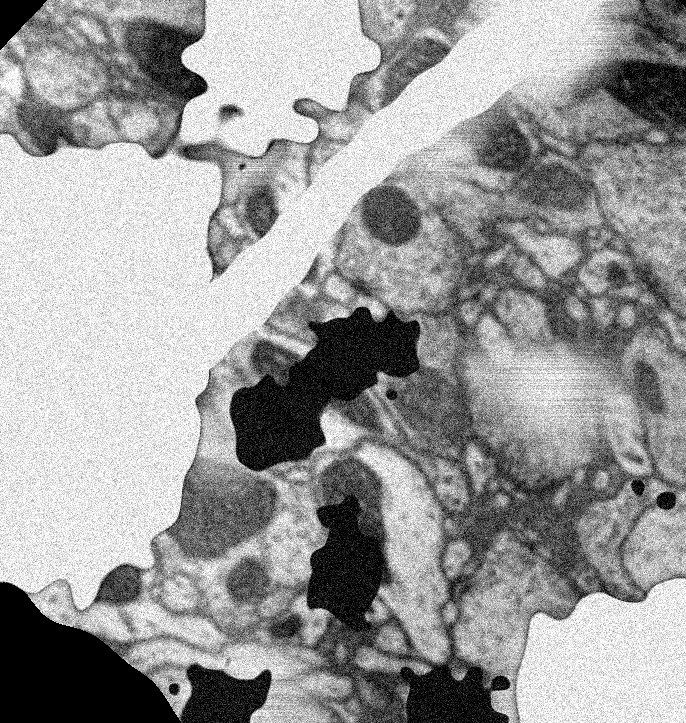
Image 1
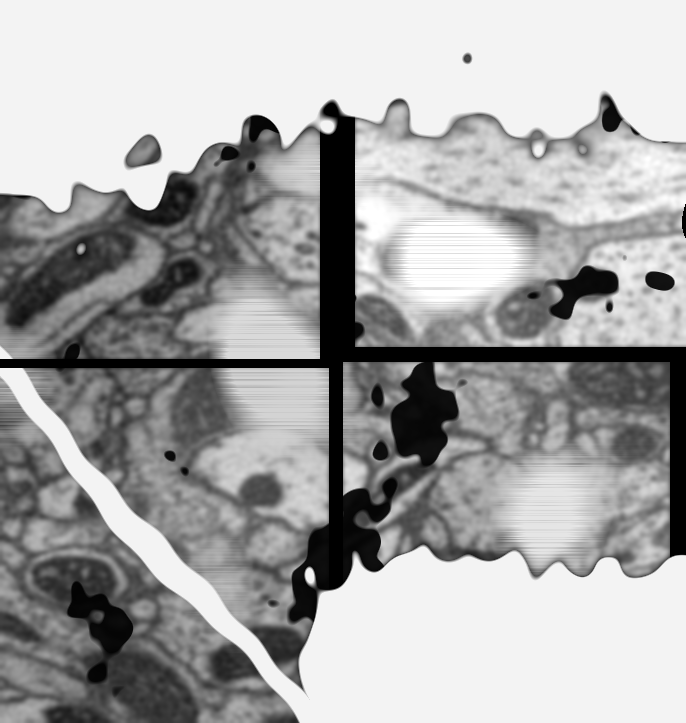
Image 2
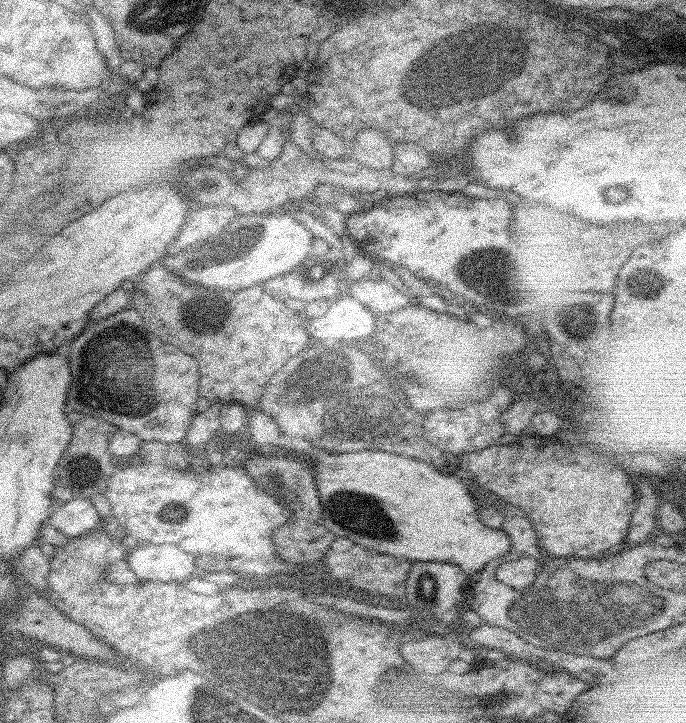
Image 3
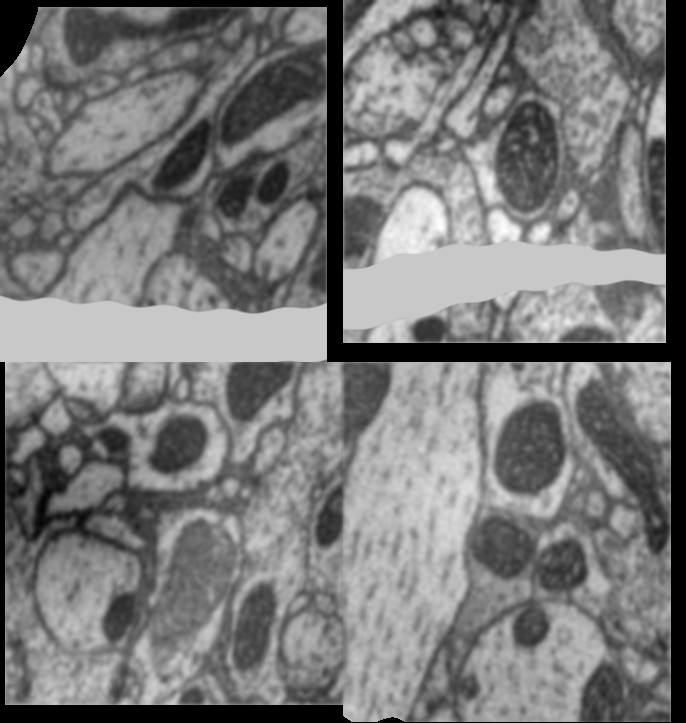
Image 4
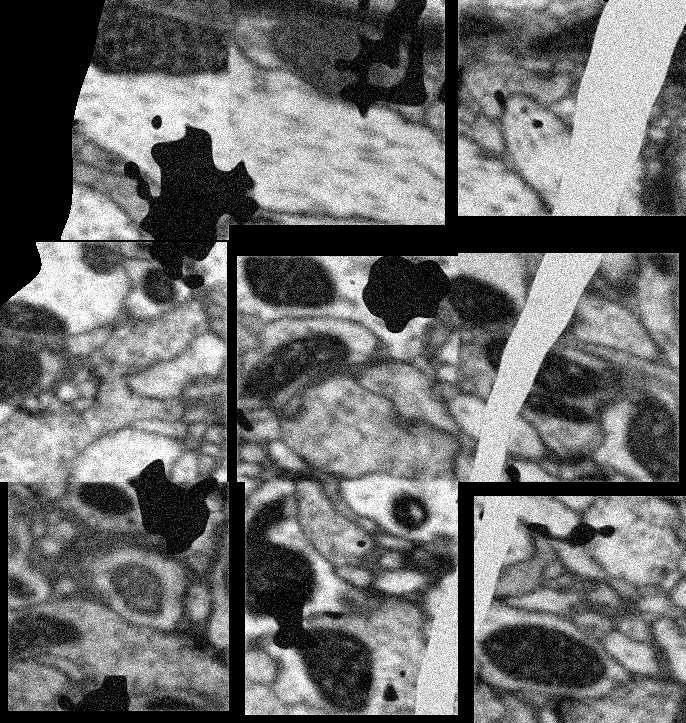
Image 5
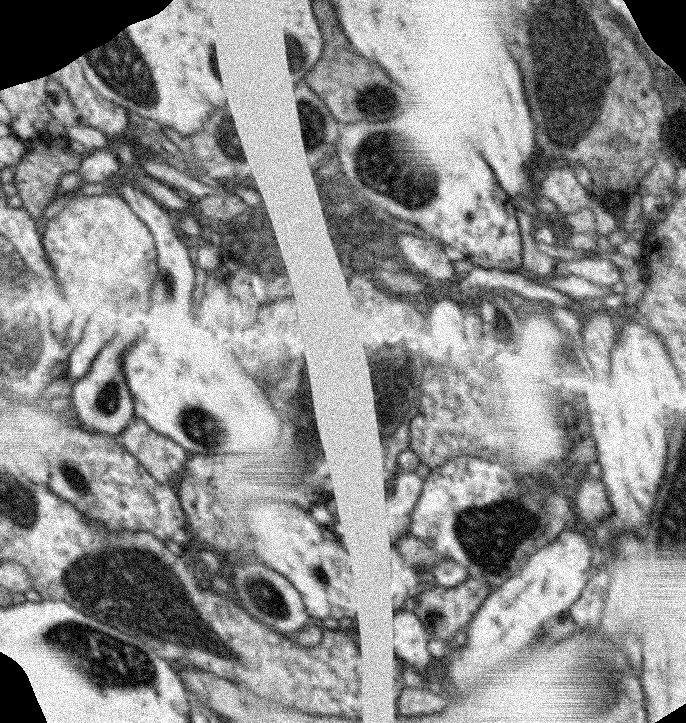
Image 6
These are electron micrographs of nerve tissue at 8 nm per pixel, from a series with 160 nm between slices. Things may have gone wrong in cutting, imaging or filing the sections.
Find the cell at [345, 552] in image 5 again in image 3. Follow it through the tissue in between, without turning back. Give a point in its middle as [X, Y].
[359, 568]

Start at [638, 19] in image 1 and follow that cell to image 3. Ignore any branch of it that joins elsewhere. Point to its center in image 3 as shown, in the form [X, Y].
[148, 18]

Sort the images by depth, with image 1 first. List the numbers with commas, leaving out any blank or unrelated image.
1, 3, 6, 2, 4, 5

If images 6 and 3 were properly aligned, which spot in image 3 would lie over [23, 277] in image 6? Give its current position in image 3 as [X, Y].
[599, 583]

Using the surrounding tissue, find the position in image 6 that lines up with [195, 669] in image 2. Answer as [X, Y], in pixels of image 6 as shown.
[113, 550]

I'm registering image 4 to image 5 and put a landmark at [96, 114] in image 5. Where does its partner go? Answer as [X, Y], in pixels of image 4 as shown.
[392, 660]

